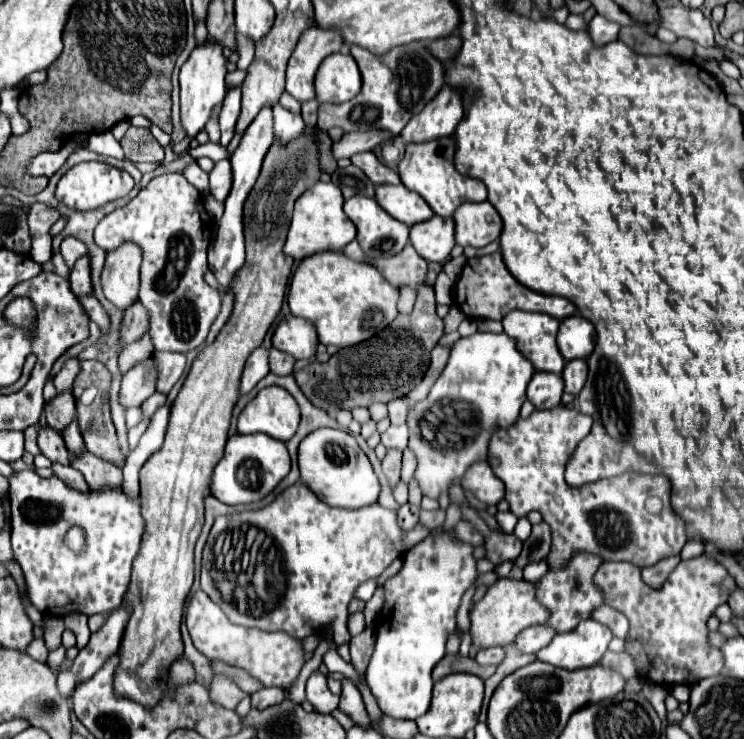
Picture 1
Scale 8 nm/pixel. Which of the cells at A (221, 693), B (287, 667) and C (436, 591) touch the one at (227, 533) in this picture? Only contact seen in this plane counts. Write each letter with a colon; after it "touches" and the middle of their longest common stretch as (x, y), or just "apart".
A: apart
B: touches (245, 625)
C: touches (414, 544)

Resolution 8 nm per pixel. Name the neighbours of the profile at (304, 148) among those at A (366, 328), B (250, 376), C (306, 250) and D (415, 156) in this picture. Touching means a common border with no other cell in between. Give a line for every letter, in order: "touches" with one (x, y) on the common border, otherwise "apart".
A: touches (289, 281)
B: touches (243, 369)
C: touches (291, 219)
D: apart

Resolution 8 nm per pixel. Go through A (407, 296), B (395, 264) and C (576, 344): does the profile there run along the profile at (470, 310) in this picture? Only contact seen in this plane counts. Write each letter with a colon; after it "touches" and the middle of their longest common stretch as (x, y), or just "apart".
A: apart
B: apart
C: touches (568, 316)

